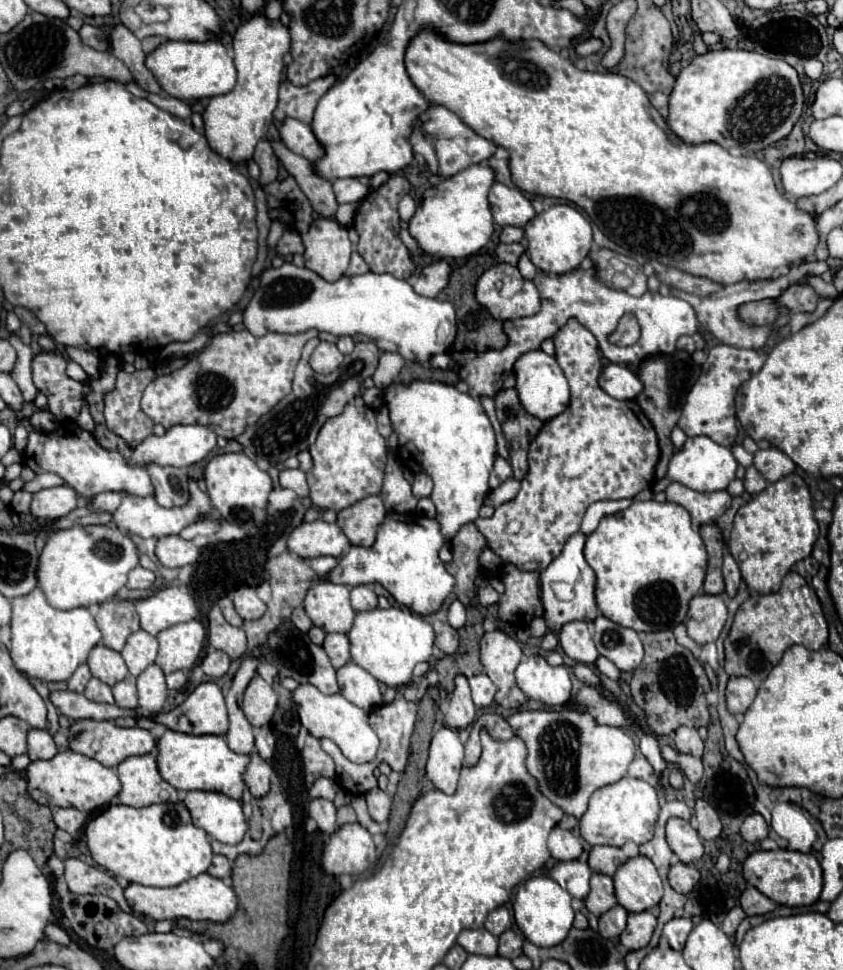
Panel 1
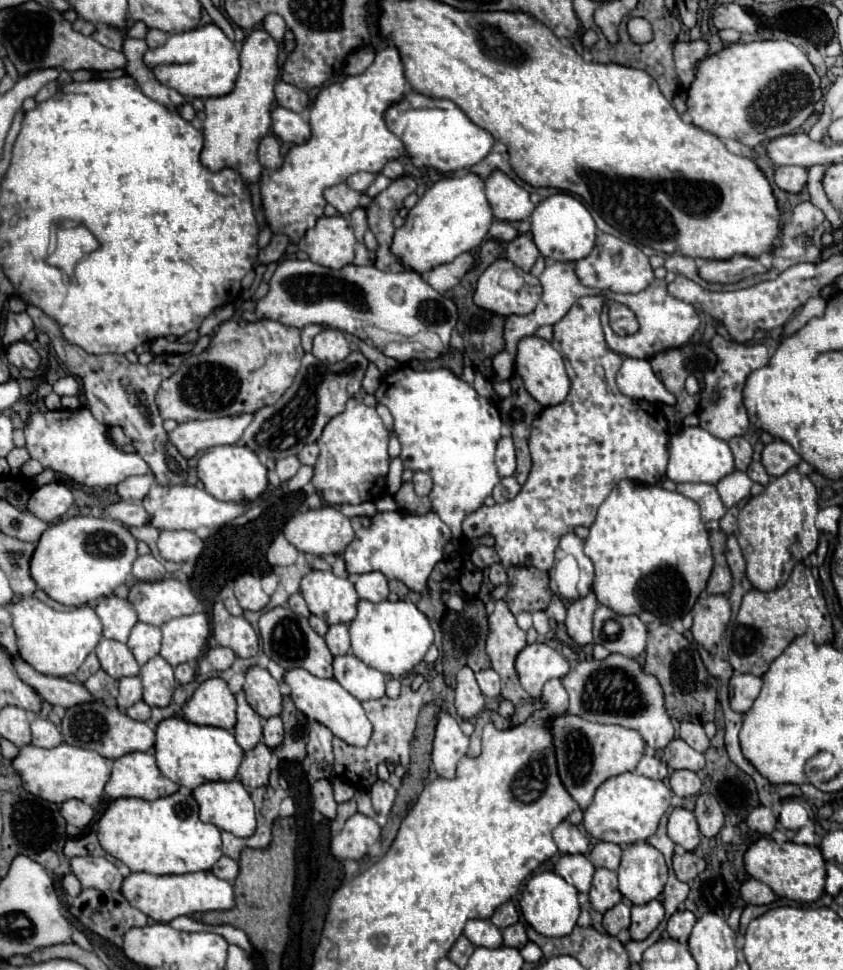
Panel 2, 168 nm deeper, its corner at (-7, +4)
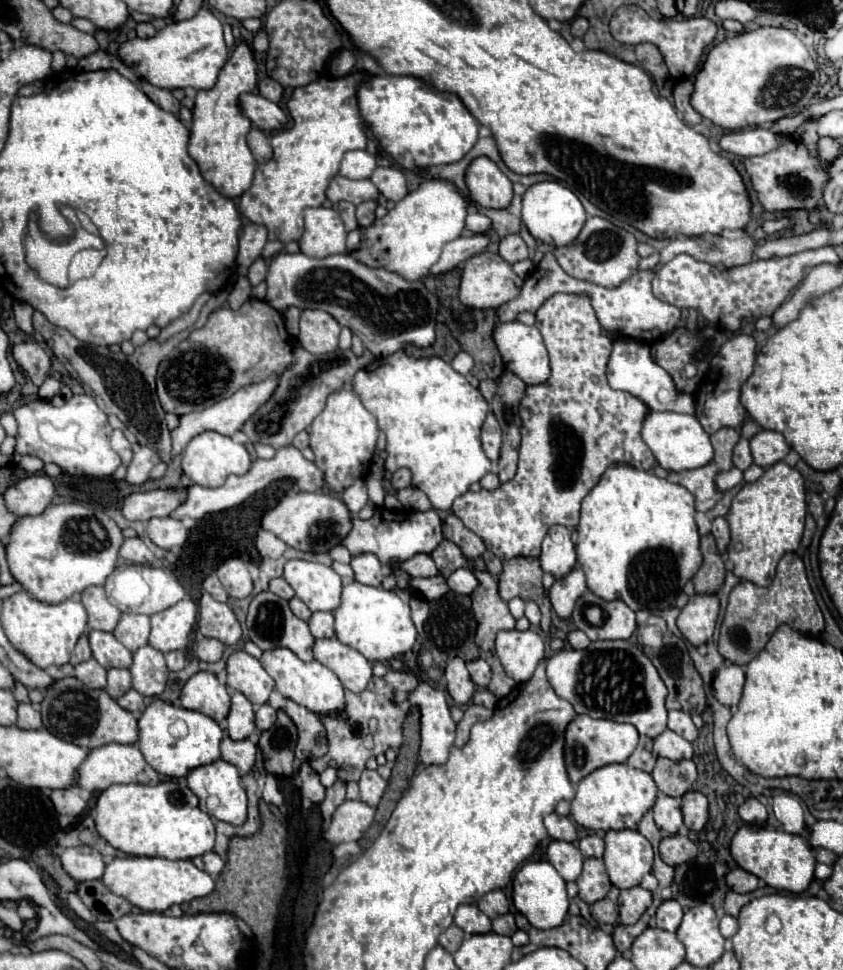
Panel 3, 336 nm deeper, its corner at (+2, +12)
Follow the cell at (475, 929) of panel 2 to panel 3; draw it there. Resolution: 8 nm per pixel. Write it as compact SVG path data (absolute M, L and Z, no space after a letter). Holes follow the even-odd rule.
M462 904L458 906L454 914L454 924L460 926L468 936L470 934L486 934L492 930L490 918L482 914L474 904Z

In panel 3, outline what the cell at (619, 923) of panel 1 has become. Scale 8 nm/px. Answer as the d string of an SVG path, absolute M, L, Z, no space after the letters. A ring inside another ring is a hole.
M610 898L598 900L598 902L592 906L592 916L594 916L594 920L596 920L598 924L612 924L612 926L616 926L616 924L618 924L618 918L620 918L616 902L612 902Z

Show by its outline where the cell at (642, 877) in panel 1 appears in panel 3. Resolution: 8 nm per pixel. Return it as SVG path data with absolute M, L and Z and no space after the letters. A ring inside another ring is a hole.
M610 830L604 836L606 852L604 852L604 864L610 876L610 882L616 888L634 888L642 882L642 876L652 872L654 864L654 852L652 844L636 830Z

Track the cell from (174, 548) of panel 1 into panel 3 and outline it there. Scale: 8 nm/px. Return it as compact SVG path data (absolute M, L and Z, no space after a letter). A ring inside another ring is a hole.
M170 516L150 518L146 532L148 532L148 538L164 550L170 550L174 546L184 546L184 542L188 540L188 530L182 526L180 520L174 520Z

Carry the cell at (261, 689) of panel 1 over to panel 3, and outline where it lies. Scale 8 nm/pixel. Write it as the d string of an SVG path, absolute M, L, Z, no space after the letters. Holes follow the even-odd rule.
M234 652L228 662L228 686L242 692L252 704L266 704L270 692L274 690L274 680L264 670L260 660L242 652Z

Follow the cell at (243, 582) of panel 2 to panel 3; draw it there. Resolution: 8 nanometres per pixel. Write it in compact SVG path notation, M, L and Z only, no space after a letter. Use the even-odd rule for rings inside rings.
M230 558L218 566L218 578L230 598L246 598L252 594L252 578L240 558Z

